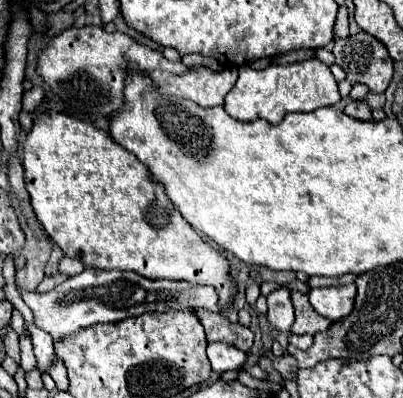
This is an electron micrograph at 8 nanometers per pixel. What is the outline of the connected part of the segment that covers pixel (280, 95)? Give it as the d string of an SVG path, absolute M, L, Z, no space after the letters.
M309 58L287 66L271 64L265 70L253 70L251 66L239 68L237 84L225 96L225 112L243 122L263 118L271 124L279 124L289 112L313 112L321 106L335 106L339 100L337 80L333 78L329 66L317 58Z

